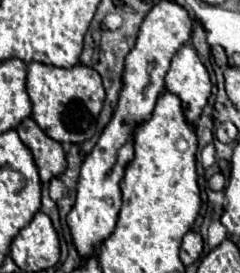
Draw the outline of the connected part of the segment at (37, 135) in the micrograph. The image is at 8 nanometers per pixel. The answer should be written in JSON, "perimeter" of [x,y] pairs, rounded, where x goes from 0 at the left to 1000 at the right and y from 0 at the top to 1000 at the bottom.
{"perimeter":[[[108,432],[75,469],[67,469],[83,513],[125,542],[142,593],[167,630],[175,674],[200,674],[217,652],[258,645],[275,623],[275,564],[258,549],[250,520],[225,520],[200,505],[158,454],[133,432]]]}

